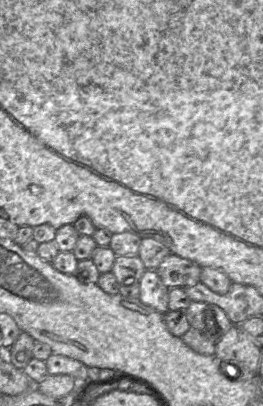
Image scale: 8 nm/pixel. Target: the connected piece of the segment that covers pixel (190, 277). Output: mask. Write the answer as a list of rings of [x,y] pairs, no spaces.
[[[170,253],[156,269],[169,288],[190,287],[201,282],[202,267],[190,259]]]

